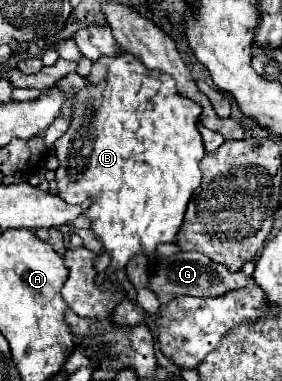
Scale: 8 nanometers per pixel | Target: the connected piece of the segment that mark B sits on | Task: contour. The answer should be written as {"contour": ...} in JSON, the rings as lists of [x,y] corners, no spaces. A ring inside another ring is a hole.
{"contour":[[[122,51],[116,53],[116,57],[100,57],[98,61],[94,61],[90,75],[86,77],[88,85],[78,89],[74,95],[74,105],[72,105],[72,121],[68,131],[54,143],[54,151],[56,157],[60,161],[60,167],[56,171],[56,181],[58,181],[58,195],[66,201],[66,203],[82,203],[86,199],[92,199],[92,205],[84,211],[84,215],[92,221],[90,229],[100,237],[100,241],[104,243],[106,251],[112,257],[112,263],[108,267],[108,273],[116,271],[116,269],[124,269],[126,263],[136,255],[136,253],[150,253],[156,249],[158,243],[174,243],[174,237],[184,221],[184,213],[186,213],[186,205],[192,197],[192,193],[198,189],[200,185],[200,161],[206,155],[204,151],[204,143],[202,143],[202,135],[198,131],[198,117],[202,113],[202,107],[198,103],[194,103],[188,97],[182,97],[176,91],[176,83],[170,75],[164,75],[160,71],[150,71],[148,67],[142,65],[140,59],[136,59],[136,55]]]}

